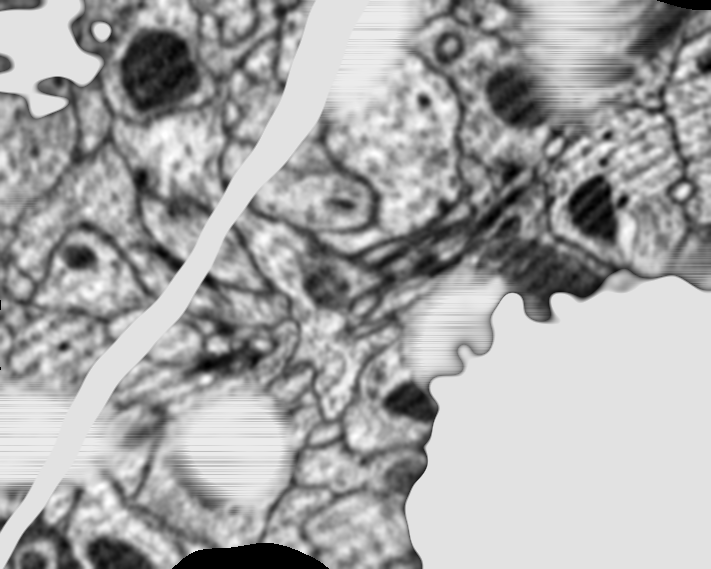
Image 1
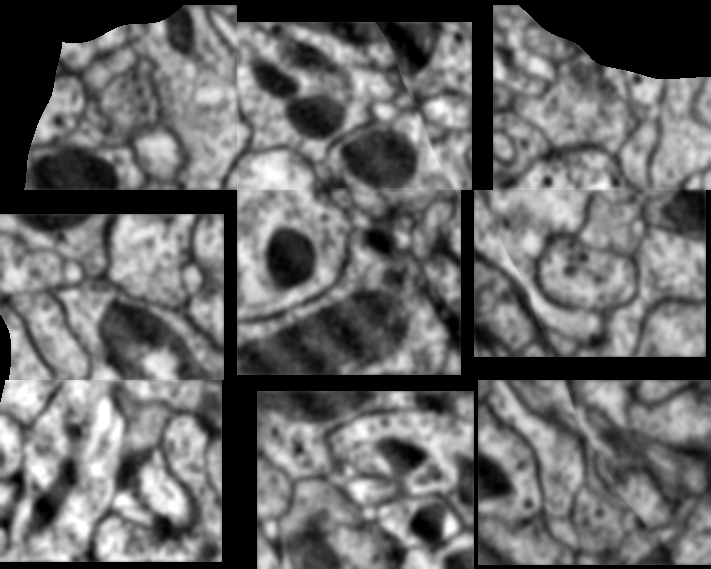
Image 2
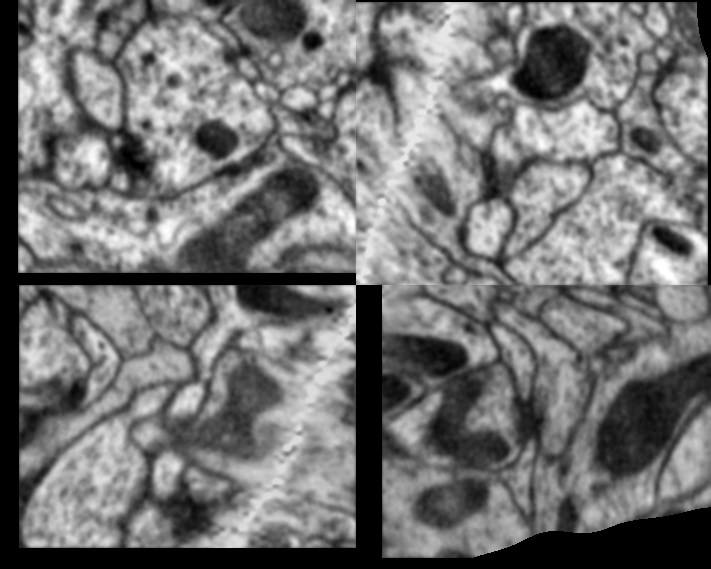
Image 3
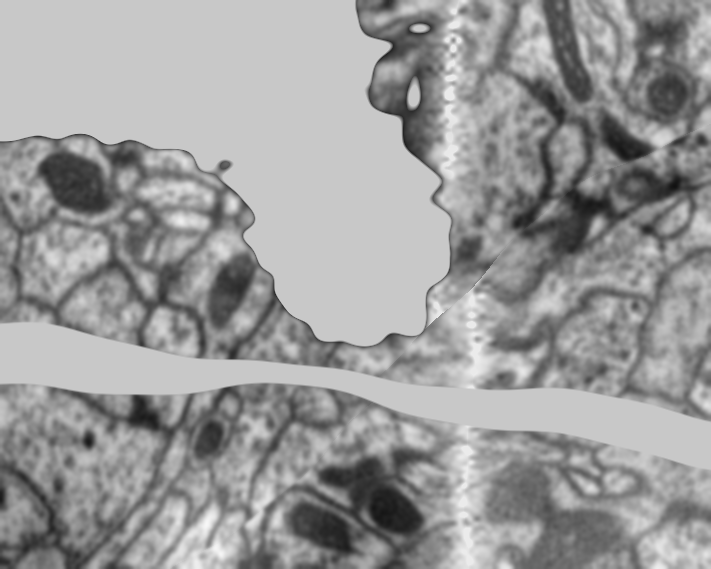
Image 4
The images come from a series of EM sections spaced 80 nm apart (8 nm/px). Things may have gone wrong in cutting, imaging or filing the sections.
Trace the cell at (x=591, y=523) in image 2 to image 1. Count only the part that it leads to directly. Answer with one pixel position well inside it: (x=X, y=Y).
(x=295, y=430)

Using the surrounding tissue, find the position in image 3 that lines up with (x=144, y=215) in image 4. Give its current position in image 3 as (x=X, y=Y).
(x=501, y=92)

